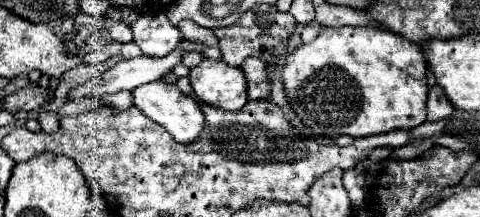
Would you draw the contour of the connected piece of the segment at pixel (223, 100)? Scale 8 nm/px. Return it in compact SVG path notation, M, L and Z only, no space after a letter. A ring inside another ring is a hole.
M204 59L200 65L196 65L190 71L190 83L194 89L194 97L200 103L208 103L216 109L226 109L226 111L240 111L246 103L246 79L244 73L238 67L230 67L224 61L212 61L212 59Z

